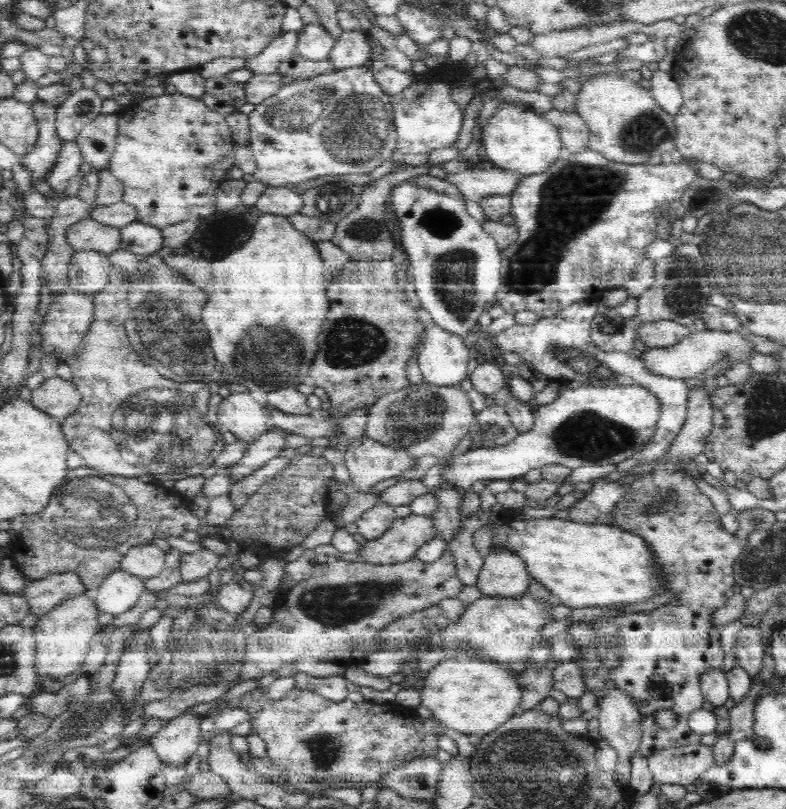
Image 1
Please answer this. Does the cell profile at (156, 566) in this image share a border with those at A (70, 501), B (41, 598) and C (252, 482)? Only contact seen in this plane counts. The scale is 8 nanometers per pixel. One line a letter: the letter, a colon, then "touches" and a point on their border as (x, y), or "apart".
A: touches (130, 549)
B: apart
C: apart

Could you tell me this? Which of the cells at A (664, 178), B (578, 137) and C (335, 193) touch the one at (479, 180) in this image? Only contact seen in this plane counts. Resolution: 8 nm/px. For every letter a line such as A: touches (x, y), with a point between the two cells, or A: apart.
A: touches (515, 185)
B: apart
C: apart

